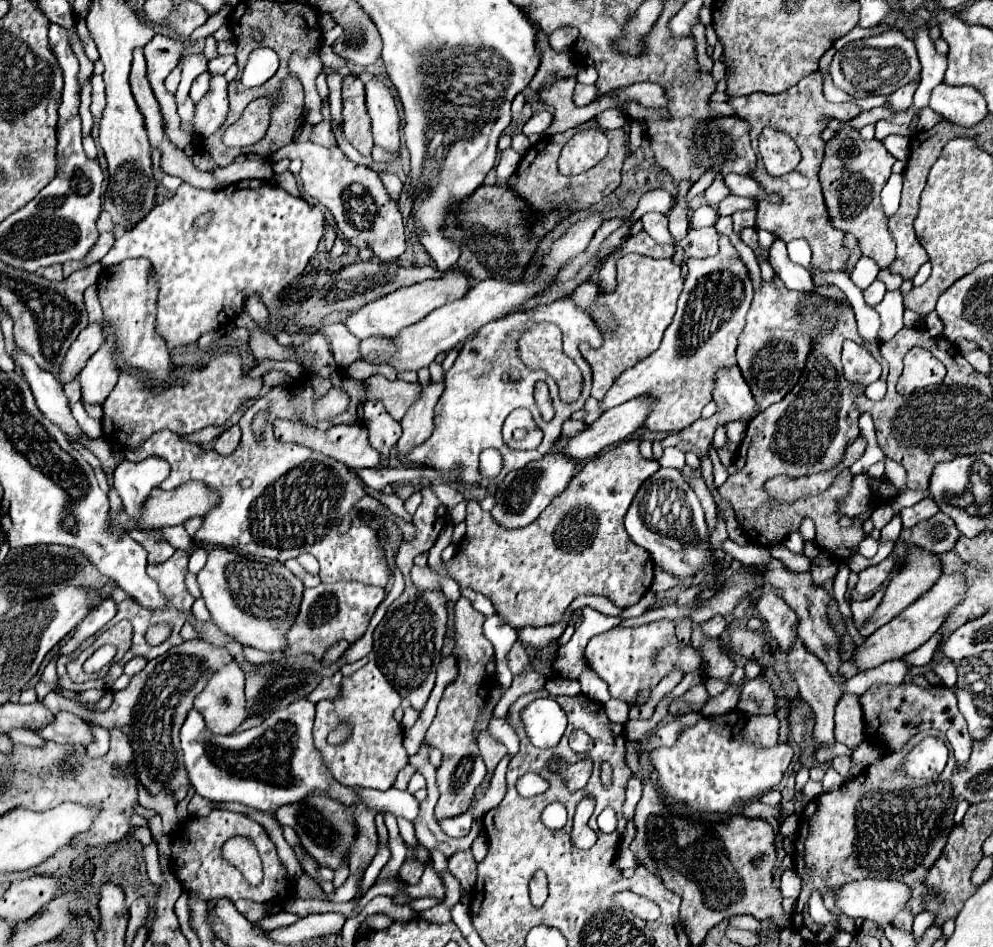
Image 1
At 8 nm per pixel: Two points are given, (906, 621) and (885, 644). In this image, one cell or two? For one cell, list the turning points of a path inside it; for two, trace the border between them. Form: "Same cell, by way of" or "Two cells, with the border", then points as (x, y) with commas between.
Same cell, by way of (899, 637)

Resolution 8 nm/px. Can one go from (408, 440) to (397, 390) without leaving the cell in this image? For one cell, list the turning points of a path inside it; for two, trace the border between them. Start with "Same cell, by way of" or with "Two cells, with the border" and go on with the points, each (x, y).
Two cells, with the border (400, 421), (403, 419), (403, 416), (408, 412), (408, 409), (413, 405), (413, 402), (417, 400), (417, 398), (420, 396), (420, 385)

